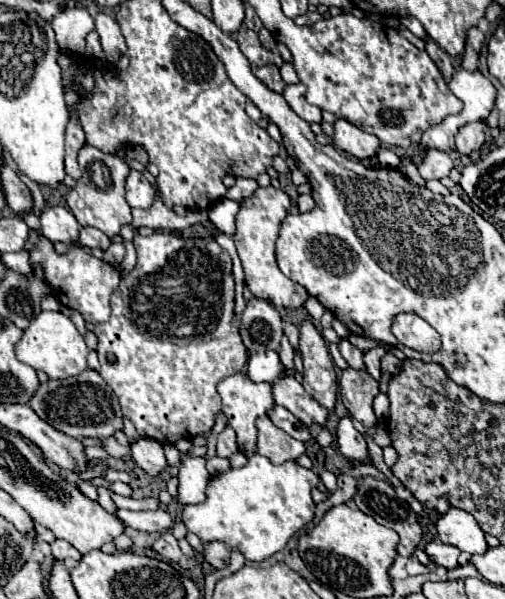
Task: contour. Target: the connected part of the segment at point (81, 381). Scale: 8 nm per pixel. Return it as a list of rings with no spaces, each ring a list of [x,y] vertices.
[[[86,369],[84,373],[68,377],[64,381],[50,379],[48,383],[42,383],[40,389],[34,393],[34,397],[30,399],[30,407],[52,427],[78,439],[82,437],[104,439],[114,435],[118,429],[124,429],[118,397],[106,385],[106,381],[92,369]]]

